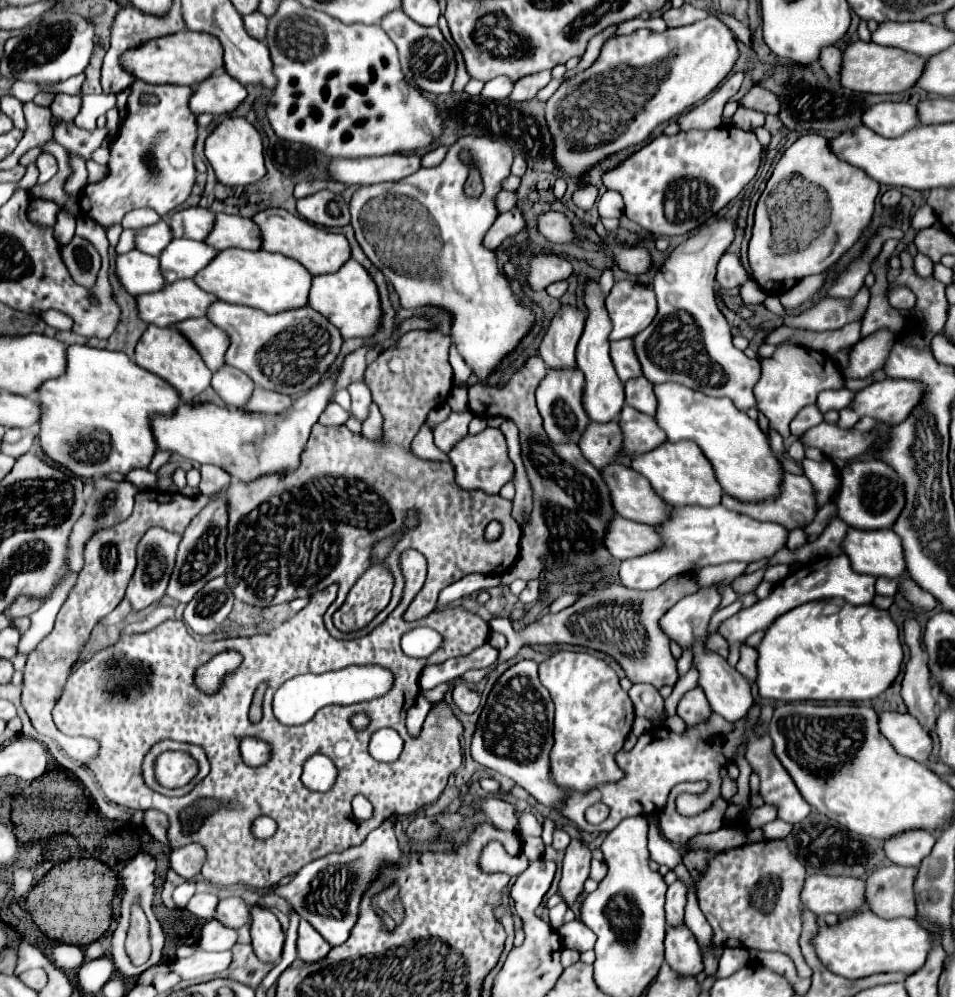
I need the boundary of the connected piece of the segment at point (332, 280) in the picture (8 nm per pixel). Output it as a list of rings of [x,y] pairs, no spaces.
[[[348,259],[336,273],[312,277],[312,287],[308,295],[308,305],[322,313],[332,325],[338,327],[344,339],[350,337],[374,337],[380,329],[380,299],[378,289],[368,275],[368,271],[354,259]]]

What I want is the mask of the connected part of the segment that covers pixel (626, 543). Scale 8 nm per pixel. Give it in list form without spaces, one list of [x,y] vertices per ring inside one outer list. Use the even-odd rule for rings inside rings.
[[[616,517],[610,521],[610,529],[606,531],[606,549],[610,549],[610,555],[620,561],[638,557],[652,549],[658,549],[660,537],[654,533],[656,531],[650,525]]]

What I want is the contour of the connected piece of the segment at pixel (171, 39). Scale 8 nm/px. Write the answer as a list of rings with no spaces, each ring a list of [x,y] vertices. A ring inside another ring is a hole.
[[[188,29],[174,35],[158,37],[154,41],[146,41],[134,49],[128,49],[122,55],[122,69],[126,69],[136,79],[152,85],[162,85],[162,83],[194,85],[210,77],[220,67],[222,67],[222,47],[218,39]]]

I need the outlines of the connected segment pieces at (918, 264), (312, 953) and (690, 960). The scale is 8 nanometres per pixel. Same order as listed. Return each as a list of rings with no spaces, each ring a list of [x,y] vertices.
[[[918,253],[916,257],[914,257],[914,271],[918,271],[920,273],[920,277],[932,277],[932,273],[934,273],[934,263],[926,257],[926,255],[922,255],[922,253]]]
[[[300,921],[296,949],[298,949],[298,957],[304,963],[316,963],[316,961],[322,961],[332,947],[312,925],[308,925],[308,921]]]
[[[686,925],[668,927],[664,947],[666,947],[666,963],[678,975],[698,977],[704,971],[702,951],[696,943],[696,937]]]

